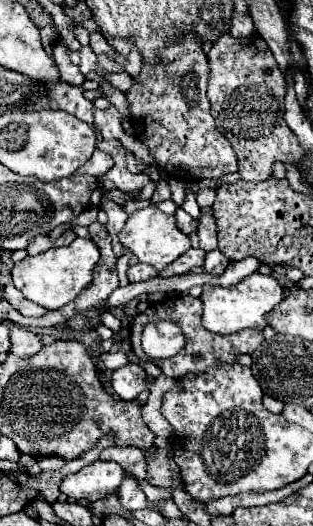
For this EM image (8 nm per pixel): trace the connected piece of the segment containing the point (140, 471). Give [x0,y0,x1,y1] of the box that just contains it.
[100,446,148,480]

